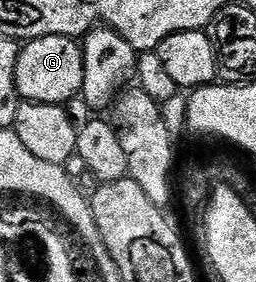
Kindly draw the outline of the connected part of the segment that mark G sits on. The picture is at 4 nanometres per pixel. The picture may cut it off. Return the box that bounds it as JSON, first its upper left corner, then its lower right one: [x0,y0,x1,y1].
[16,37,83,105]

